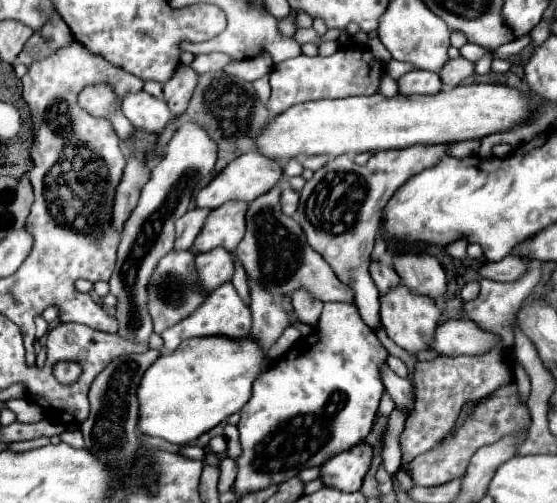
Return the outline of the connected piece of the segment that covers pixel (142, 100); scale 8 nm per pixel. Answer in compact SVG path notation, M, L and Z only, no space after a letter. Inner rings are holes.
M145 91L127 95L121 103L121 111L133 123L133 127L143 133L161 133L171 119L171 111L165 101L151 97Z

